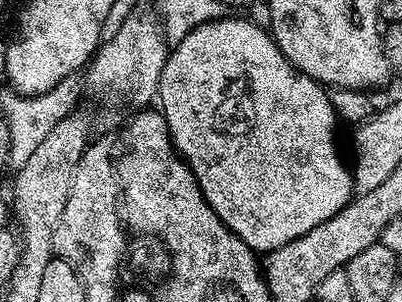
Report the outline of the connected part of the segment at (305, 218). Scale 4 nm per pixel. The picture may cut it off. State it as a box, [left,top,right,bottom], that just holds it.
[157,17,355,253]

